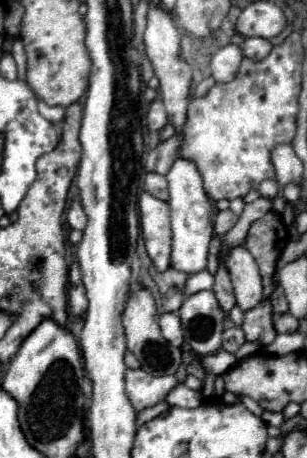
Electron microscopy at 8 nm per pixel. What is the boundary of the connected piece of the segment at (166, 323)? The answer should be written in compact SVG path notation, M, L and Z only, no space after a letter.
M163 313L159 317L159 325L161 325L161 333L163 337L175 345L175 347L181 347L183 343L183 329L181 329L181 321L177 317L177 313Z

